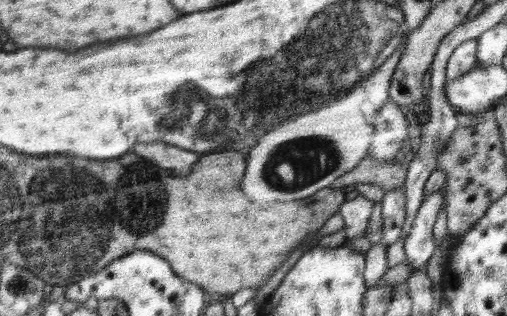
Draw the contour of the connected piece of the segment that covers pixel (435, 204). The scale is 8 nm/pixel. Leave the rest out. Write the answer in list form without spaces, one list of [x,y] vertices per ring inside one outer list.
[[[441,190],[424,196],[415,214],[411,232],[405,238],[403,246],[407,254],[406,262],[413,268],[413,273],[425,268],[435,250],[433,224],[437,222],[437,214],[444,208],[445,198]]]

